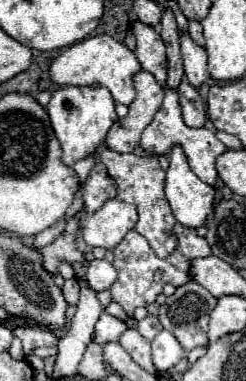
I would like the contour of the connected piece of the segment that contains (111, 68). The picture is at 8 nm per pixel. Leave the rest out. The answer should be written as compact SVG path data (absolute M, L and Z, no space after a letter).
M101 34L89 36L69 48L65 48L53 62L51 62L51 80L65 86L105 86L113 100L119 104L129 106L135 98L133 76L141 70L141 64L135 58L135 52L129 50L125 44L117 42L115 38Z

